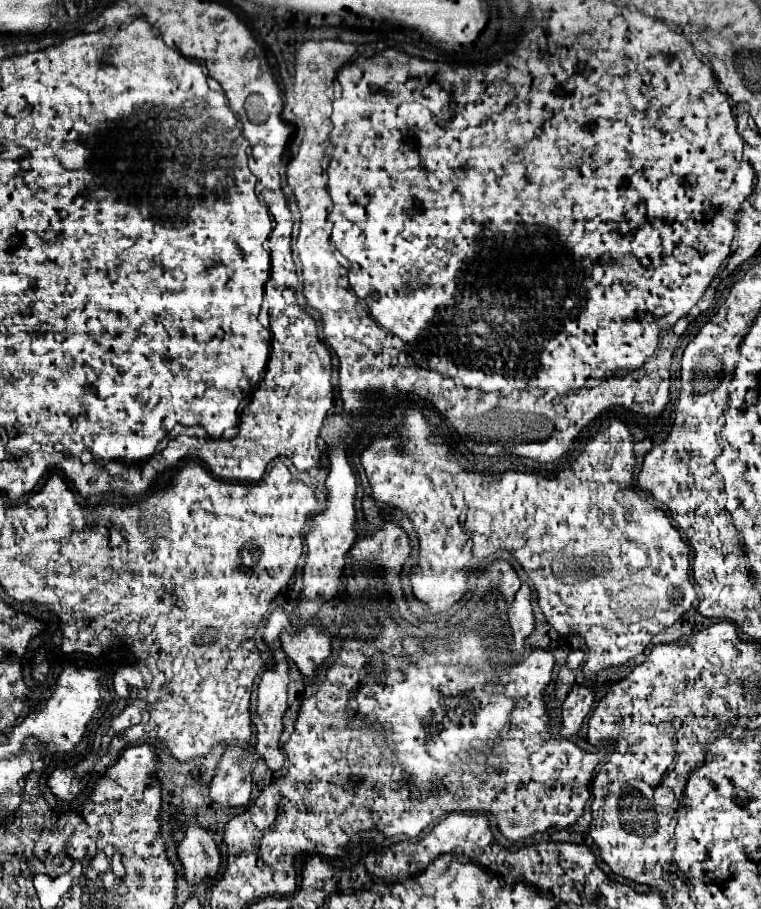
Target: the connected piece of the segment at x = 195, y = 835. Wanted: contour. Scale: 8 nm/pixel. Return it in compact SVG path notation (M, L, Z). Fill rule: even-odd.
M189 825L185 829L185 839L177 847L179 861L185 867L185 877L191 883L203 877L213 877L221 865L221 851L213 835L201 825Z

